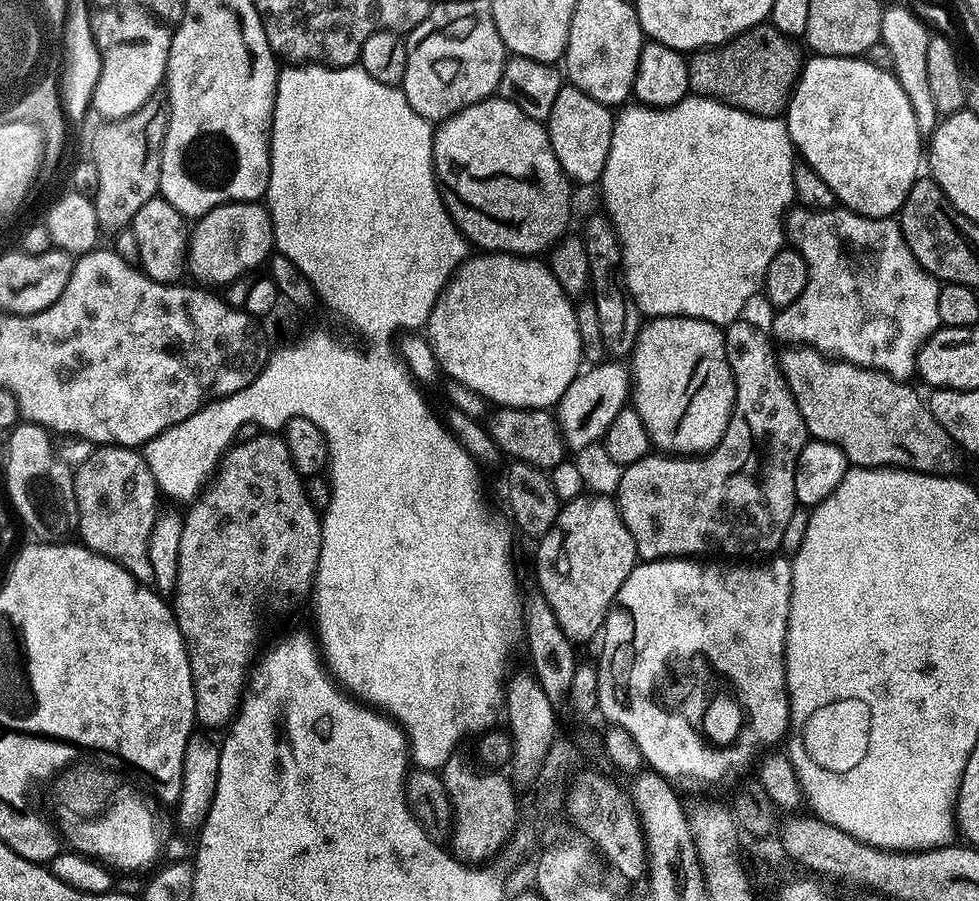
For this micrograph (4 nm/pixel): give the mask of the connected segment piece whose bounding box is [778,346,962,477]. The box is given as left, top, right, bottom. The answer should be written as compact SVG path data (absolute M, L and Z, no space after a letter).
M792 346L787 350L781 351L778 359L780 369L784 371L786 382L790 386L790 390L794 394L794 402L798 406L798 410L804 419L804 425L808 428L808 435L813 440L821 440L822 442L830 442L837 444L842 450L842 454L846 454L849 465L857 468L906 468L909 472L925 472L928 476L951 476L955 477L956 472L960 468L960 456L962 457L961 449L950 438L950 434L946 434L946 430L942 430L942 426L934 418L934 414L930 414L925 397L919 396L911 387L911 383L895 380L892 376L886 375L884 372L879 372L873 368L860 368L857 364L846 364L835 358L829 359L823 352L815 352L813 348L803 346Z

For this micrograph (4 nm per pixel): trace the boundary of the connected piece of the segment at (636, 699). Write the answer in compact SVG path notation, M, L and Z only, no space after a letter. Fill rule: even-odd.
M669 558L667 560L649 560L637 563L632 573L622 582L622 590L618 590L616 602L604 617L602 637L604 649L598 659L598 705L599 715L608 719L609 725L624 728L634 742L638 742L638 750L651 771L659 776L697 776L700 780L712 780L724 772L727 764L736 764L748 748L755 744L772 746L775 740L783 741L788 728L788 687L784 678L784 642L788 629L788 600L792 596L792 561L776 560L773 564L764 562L720 562L724 564L700 564L696 558ZM704 732L716 744L729 744L723 752L720 748L704 748Z

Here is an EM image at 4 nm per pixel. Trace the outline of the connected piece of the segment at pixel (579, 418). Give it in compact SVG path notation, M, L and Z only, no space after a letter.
M600 362L589 372L576 376L567 381L564 393L558 401L558 423L560 435L569 449L579 450L589 444L599 441L604 436L614 418L629 403L630 400L630 372L620 364Z

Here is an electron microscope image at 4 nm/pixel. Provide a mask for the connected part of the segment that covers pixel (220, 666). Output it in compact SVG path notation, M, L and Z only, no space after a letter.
M260 435L264 436L233 443L220 457L210 483L191 501L189 508L192 509L183 513L174 611L178 630L188 648L196 724L205 724L208 728L223 729L231 725L242 703L250 669L257 659L260 615L264 611L280 612L307 596L309 599L320 557L321 517L305 492L305 481L292 464L290 450L279 435Z

